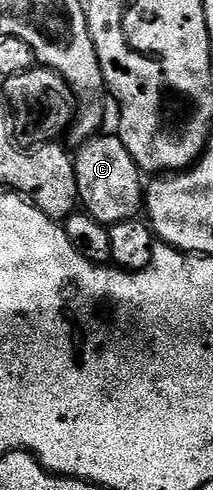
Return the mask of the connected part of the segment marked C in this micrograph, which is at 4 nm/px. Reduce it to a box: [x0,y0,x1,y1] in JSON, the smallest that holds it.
[73,133,145,225]

